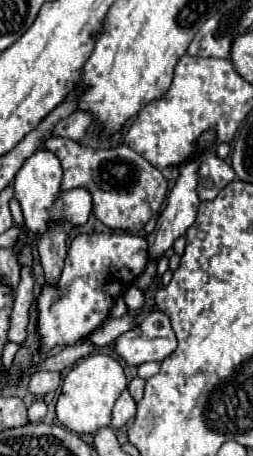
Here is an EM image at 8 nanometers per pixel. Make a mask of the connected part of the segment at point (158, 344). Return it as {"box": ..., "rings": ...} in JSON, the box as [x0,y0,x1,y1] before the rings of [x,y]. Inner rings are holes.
{"box":[115,310,177,366],"rings":[[[155,310],[135,330],[121,334],[115,350],[127,364],[139,366],[143,362],[163,362],[177,348],[177,338],[169,316]]]}

